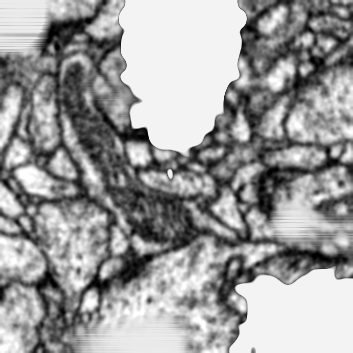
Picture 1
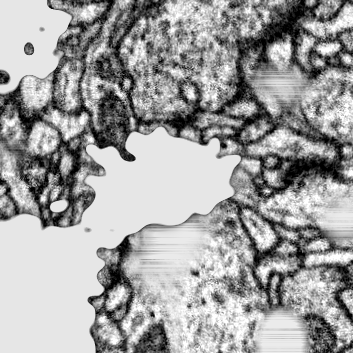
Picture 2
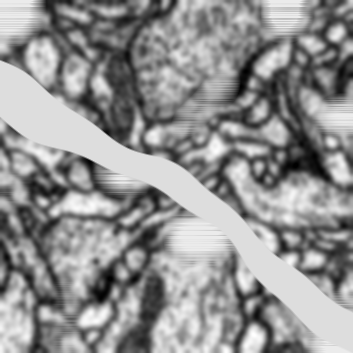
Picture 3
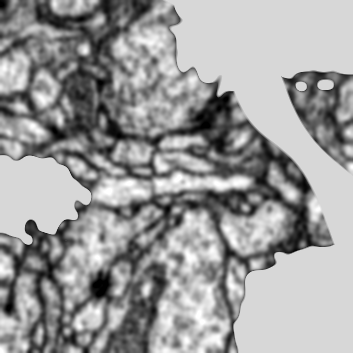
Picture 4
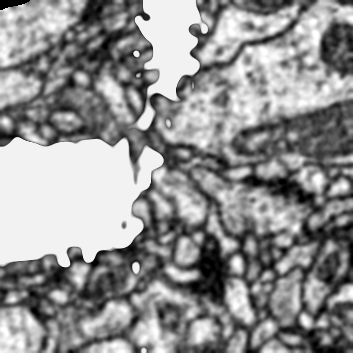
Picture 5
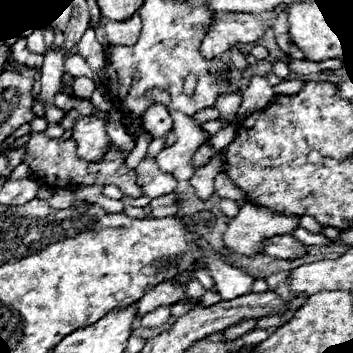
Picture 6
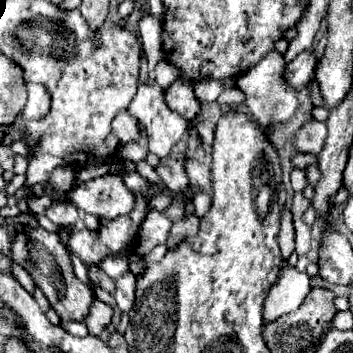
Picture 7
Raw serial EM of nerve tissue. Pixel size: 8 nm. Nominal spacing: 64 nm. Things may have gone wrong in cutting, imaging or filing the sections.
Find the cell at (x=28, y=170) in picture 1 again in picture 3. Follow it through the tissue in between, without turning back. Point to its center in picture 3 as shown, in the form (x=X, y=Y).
(x=96, y=204)

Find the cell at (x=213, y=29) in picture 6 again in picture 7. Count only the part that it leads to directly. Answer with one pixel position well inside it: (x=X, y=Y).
(x=95, y=9)

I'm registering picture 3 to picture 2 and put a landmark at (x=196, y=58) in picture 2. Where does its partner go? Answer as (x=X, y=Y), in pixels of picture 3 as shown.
(x=196, y=67)

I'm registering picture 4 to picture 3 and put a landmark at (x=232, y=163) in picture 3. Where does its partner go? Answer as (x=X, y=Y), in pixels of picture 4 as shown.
(x=201, y=195)

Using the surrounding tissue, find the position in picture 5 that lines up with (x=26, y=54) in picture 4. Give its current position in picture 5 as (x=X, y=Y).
(x=99, y=352)

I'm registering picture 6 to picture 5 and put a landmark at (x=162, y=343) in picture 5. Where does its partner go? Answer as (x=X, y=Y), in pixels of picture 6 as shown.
(x=161, y=16)

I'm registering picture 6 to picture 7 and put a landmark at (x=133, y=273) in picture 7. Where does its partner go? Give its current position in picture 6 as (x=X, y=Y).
(x=34, y=197)

